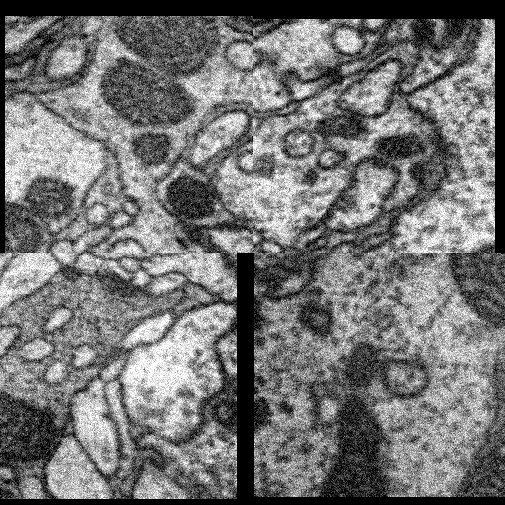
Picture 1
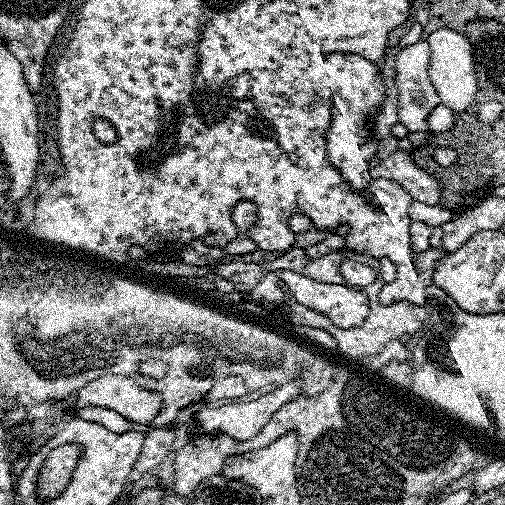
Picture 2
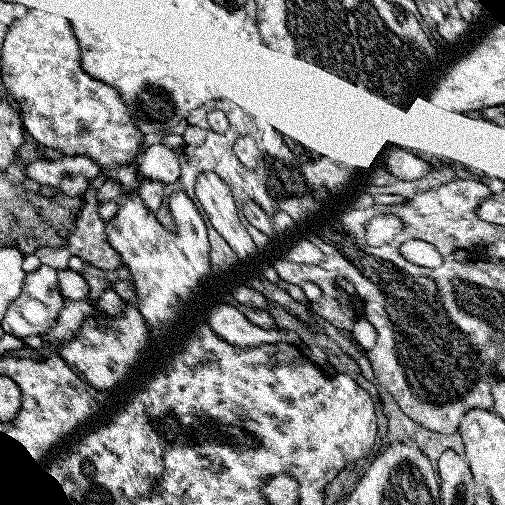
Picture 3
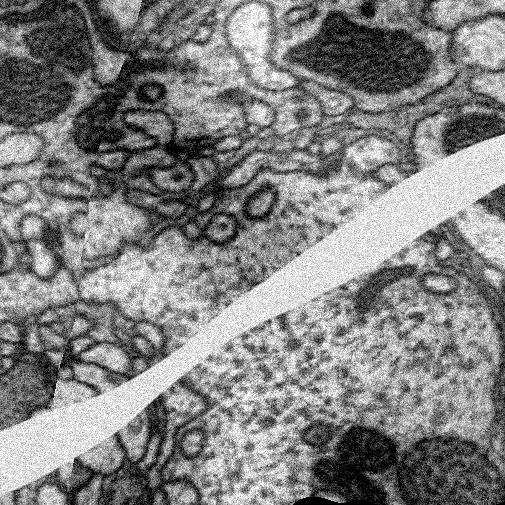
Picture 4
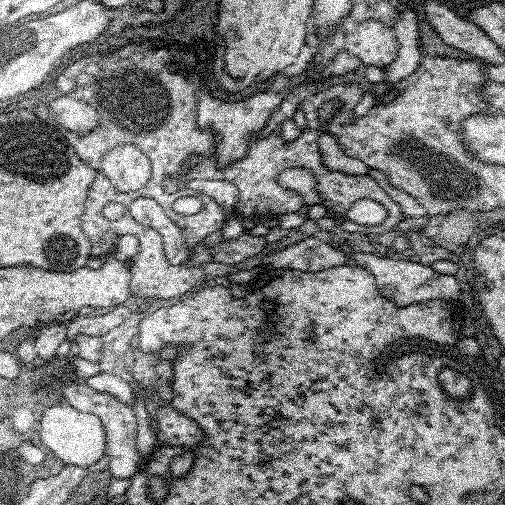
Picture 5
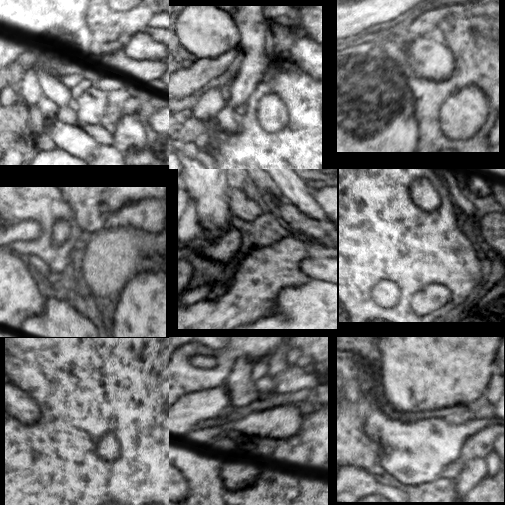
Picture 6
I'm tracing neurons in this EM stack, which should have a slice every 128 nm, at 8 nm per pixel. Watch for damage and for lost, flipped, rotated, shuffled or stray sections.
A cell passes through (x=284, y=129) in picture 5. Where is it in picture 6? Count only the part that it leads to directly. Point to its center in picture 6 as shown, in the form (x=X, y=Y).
(x=475, y=470)

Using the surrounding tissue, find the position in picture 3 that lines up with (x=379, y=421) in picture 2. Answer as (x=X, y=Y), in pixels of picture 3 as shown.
(x=337, y=53)

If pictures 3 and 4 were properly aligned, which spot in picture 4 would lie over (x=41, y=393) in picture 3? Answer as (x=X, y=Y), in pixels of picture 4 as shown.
(x=193, y=459)

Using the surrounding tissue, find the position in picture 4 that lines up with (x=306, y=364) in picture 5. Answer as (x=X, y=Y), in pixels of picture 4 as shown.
(x=291, y=319)

